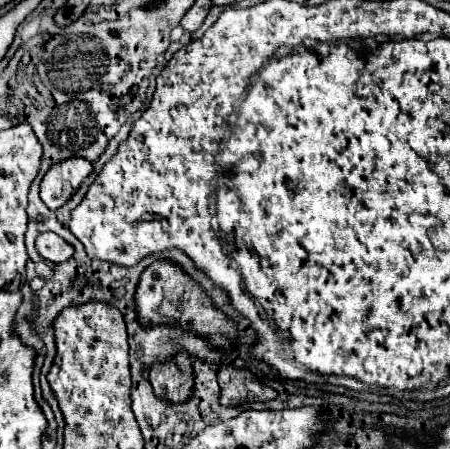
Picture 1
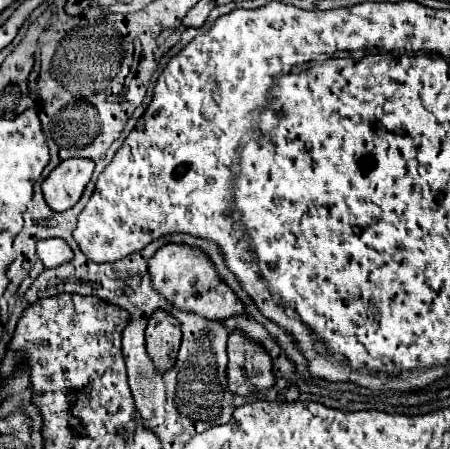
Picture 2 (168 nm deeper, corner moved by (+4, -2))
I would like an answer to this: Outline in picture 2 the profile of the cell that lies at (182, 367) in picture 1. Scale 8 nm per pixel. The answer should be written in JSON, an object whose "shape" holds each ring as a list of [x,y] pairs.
{"shape":[[[158,308],[146,326],[146,350],[160,372],[166,372],[176,362],[176,354],[182,342],[180,322],[166,310]]]}

